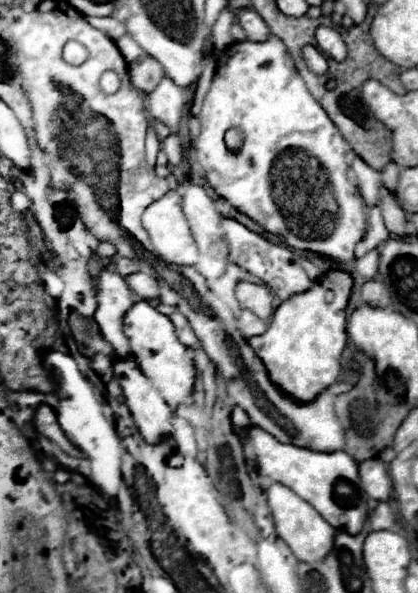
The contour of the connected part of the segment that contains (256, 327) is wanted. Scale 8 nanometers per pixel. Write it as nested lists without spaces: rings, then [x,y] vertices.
[[[243,311],[241,319],[239,319],[239,329],[243,333],[243,337],[253,337],[253,335],[261,335],[267,331],[267,323],[259,317],[255,317],[251,311]]]

